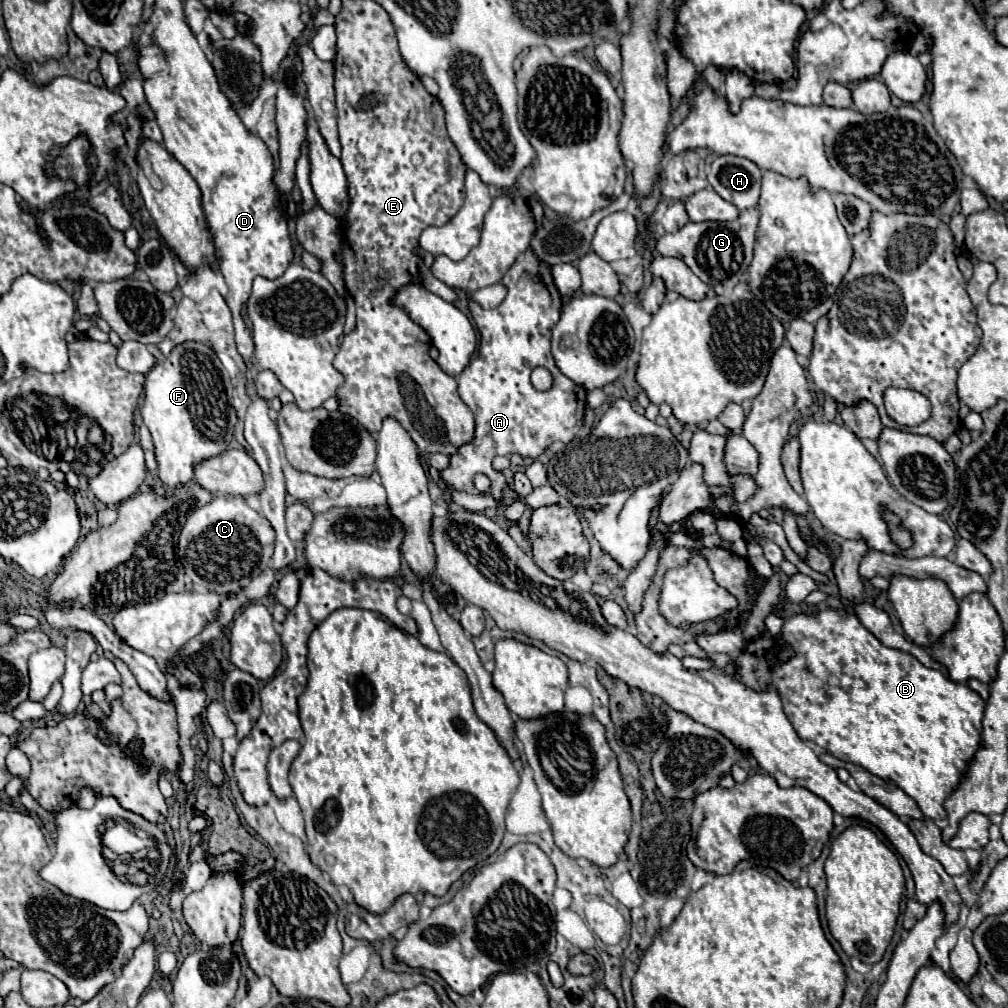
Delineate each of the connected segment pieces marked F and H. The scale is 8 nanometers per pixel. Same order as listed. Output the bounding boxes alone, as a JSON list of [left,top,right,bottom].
[[140,342,236,486],[708,156,762,210]]

